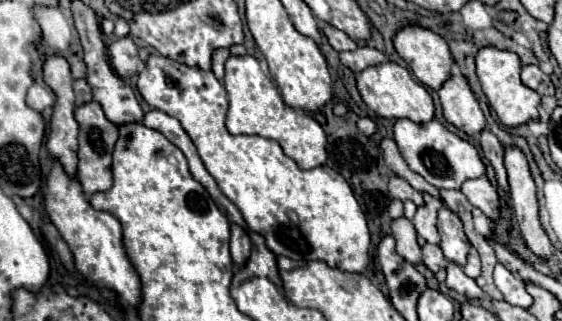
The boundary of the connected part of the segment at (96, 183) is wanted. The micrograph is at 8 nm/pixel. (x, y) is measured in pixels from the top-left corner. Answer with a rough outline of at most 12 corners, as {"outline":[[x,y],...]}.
{"outline":[[94,100],[76,108],[78,182],[86,194],[112,186],[120,136]]}

